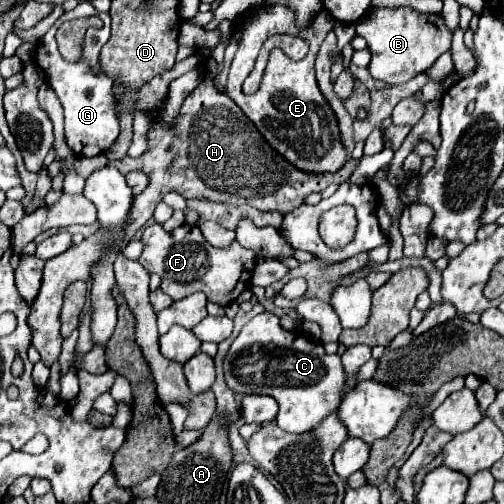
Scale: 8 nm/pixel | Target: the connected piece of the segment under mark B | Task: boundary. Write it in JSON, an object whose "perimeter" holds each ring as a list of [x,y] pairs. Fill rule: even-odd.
{"perimeter":[[[410,6],[368,10],[368,14],[358,20],[358,34],[366,38],[372,52],[368,64],[370,74],[386,84],[408,82],[416,74],[426,72],[452,44],[452,32],[441,14],[420,13]]]}

